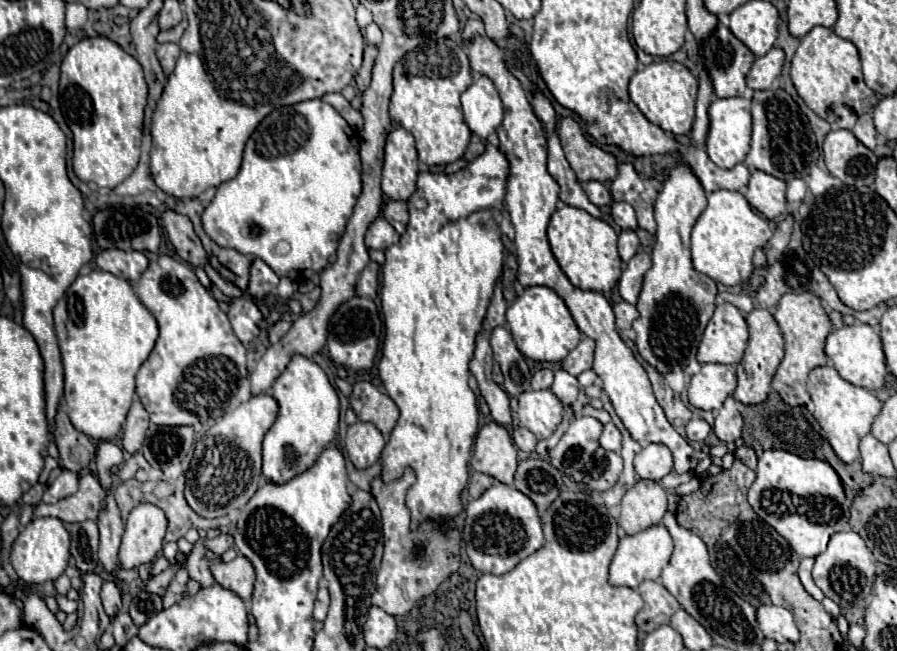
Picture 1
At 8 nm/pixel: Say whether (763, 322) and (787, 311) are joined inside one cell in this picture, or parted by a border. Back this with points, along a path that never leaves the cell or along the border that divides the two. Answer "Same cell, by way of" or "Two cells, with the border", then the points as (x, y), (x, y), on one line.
Two cells, with the border (772, 390), (771, 383), (773, 377), (785, 354), (785, 340), (773, 312)

